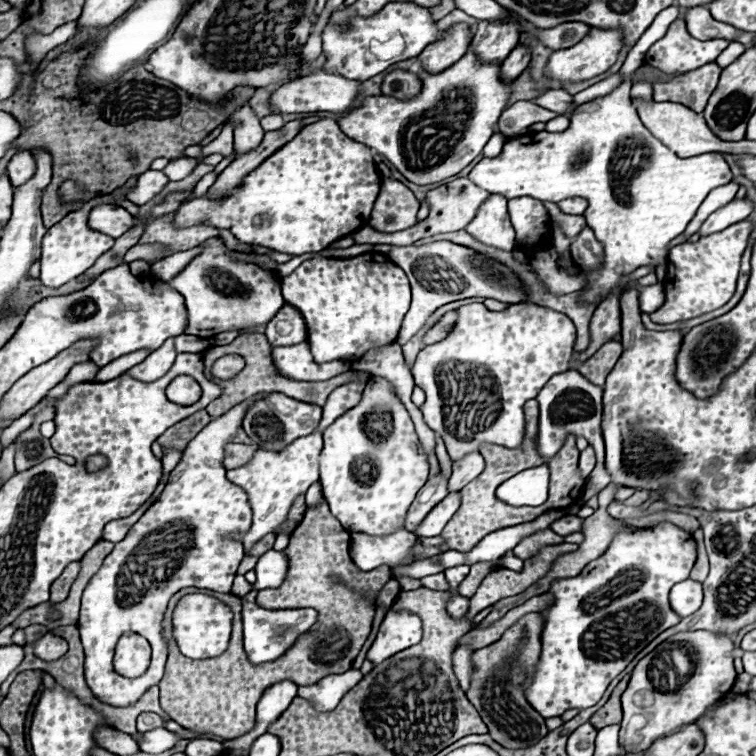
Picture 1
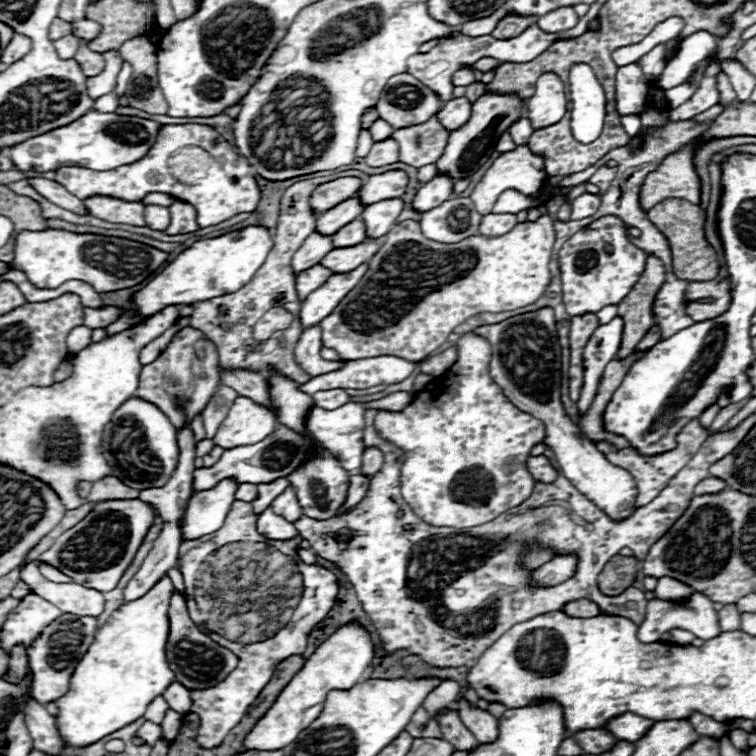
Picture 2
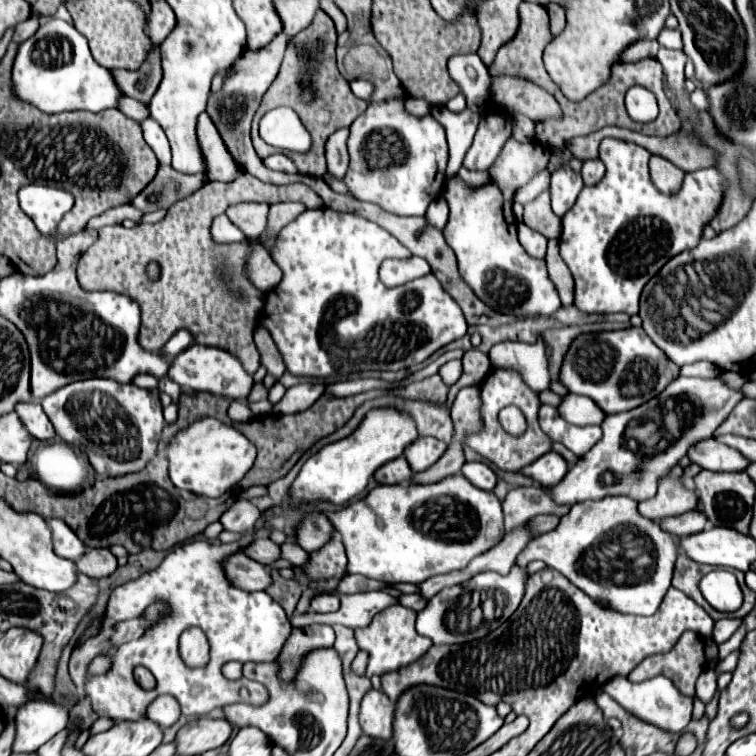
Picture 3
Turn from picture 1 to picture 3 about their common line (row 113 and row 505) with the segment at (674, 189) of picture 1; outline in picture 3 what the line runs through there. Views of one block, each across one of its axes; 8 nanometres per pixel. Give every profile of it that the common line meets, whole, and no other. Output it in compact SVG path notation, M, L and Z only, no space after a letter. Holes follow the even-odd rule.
M606 496L602 500L588 500L574 504L572 510L562 516L556 530L534 538L520 554L518 566L526 570L528 562L556 562L558 548L566 546L568 580L584 590L594 600L606 600L614 610L622 614L652 616L664 600L674 562L678 556L678 546L674 536L662 532L652 520L638 514L636 502L624 496Z

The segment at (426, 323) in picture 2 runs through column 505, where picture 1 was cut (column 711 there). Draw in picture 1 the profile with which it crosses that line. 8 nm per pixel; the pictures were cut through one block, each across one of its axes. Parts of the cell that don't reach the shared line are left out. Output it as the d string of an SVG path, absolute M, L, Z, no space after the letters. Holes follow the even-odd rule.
M744 220L744 222L736 222L728 226L724 232L704 236L694 244L684 242L684 244L674 246L668 254L668 272L666 272L666 282L664 282L666 302L660 306L660 310L650 314L652 322L672 324L678 320L690 320L690 318L696 318L700 314L706 314L724 306L736 290L740 256L746 248L750 228L752 224Z

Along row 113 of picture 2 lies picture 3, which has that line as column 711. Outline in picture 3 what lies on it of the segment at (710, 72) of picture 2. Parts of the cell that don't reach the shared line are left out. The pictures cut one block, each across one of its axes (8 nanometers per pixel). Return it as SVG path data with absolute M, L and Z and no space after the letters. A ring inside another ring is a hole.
M712 668L704 670L702 676L698 678L698 684L696 684L696 696L704 702L704 704L710 704L712 698L716 696L718 688L716 688L716 674Z

